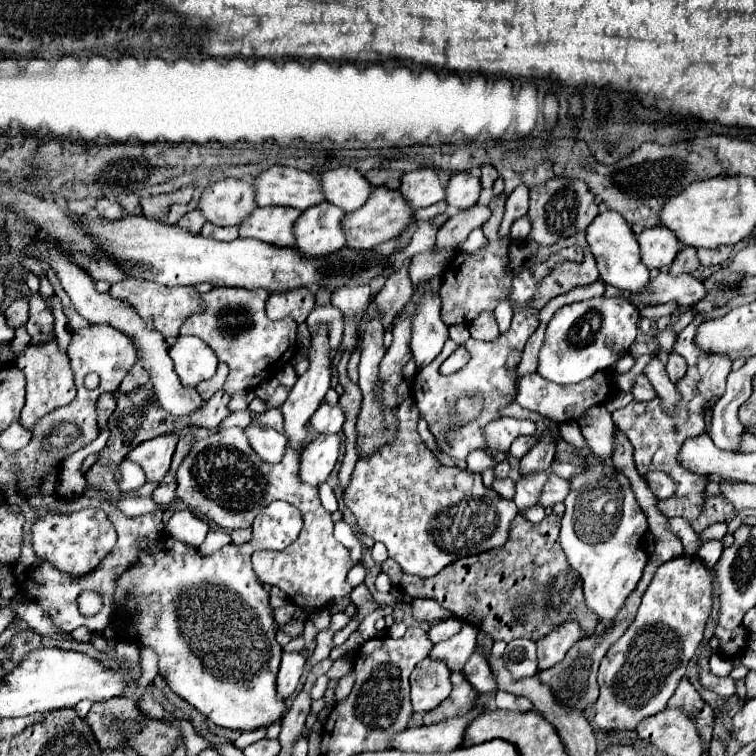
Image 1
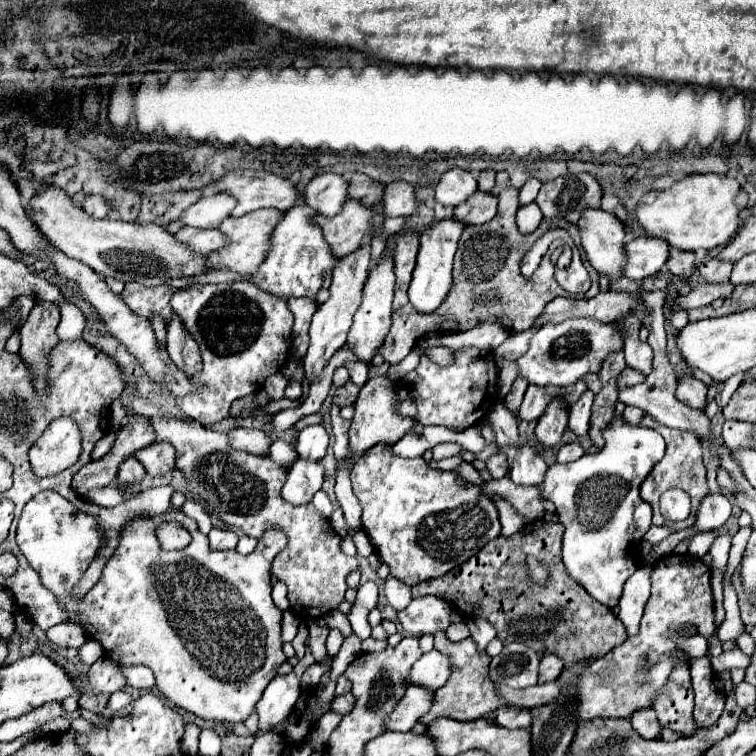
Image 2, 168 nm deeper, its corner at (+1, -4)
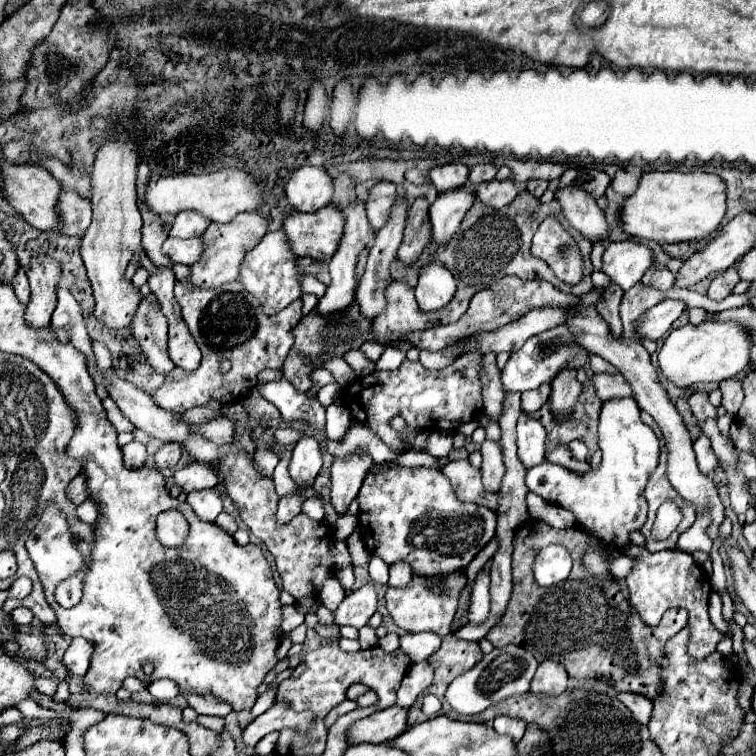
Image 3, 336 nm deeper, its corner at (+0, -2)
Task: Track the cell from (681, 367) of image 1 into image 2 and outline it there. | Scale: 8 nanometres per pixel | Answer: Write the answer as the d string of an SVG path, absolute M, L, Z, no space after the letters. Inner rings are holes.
M680 375L678 377L678 385L676 385L676 397L694 409L702 409L704 407L704 399L706 399L706 385L702 381L698 381L692 375Z

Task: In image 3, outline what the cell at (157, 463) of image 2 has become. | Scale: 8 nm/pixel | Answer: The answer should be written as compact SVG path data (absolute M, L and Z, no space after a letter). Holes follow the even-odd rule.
M167 443L163 445L157 453L155 453L155 463L157 463L157 469L165 469L165 467L175 467L177 461L181 457L181 445L177 443Z

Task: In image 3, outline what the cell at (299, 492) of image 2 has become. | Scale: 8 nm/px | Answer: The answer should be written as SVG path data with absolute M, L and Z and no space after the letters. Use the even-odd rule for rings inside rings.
M299 493L287 495L279 501L279 509L277 509L277 521L279 523L289 523L295 515L301 513L301 505L303 505L303 497Z

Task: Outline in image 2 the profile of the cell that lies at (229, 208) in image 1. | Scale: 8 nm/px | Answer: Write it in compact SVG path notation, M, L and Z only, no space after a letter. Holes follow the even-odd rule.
M228 193L204 195L204 197L200 197L200 201L190 205L182 213L180 221L184 225L192 225L192 227L200 227L200 229L218 229L220 223L226 217L230 217L234 207L236 207L236 199L232 199L232 195L228 195Z

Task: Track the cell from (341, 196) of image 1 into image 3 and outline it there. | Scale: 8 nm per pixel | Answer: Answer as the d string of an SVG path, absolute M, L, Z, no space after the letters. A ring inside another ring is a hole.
M299 167L293 171L285 185L285 197L297 211L317 211L331 203L333 179L325 169L319 167Z

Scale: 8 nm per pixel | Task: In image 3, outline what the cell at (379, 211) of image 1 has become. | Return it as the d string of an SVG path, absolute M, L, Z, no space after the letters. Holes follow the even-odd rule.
M325 205L317 213L291 211L283 219L283 233L297 257L329 259L343 235L345 219L335 205Z

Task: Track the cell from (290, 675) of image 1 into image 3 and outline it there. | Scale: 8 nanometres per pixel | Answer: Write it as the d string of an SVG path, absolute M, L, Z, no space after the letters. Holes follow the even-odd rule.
M273 703L269 711L259 715L253 723L249 723L243 731L243 743L247 747L255 747L267 733L281 731L281 729L295 729L299 733L307 733L313 725L315 715L311 711L291 711L283 703Z

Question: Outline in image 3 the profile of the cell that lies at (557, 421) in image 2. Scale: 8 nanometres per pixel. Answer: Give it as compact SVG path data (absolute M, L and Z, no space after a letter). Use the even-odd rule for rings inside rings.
M563 369L551 383L551 399L549 405L555 415L567 415L577 397L581 395L581 383L577 381L577 371L575 369Z

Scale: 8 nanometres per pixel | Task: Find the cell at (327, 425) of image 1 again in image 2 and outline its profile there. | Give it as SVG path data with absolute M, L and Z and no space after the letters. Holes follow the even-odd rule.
M322 423L318 425L308 425L300 431L298 435L298 443L296 443L296 451L300 457L304 459L322 459L326 455L328 449L328 433L326 427Z

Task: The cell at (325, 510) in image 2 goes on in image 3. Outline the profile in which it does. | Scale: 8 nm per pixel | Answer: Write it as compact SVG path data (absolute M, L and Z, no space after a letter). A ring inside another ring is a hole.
M307 499L303 505L303 513L311 517L313 521L323 521L325 511L323 511L323 499Z

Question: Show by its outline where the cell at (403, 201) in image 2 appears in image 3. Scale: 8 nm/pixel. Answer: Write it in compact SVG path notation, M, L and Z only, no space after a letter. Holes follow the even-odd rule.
M379 181L371 191L367 199L367 219L375 231L379 231L387 219L389 219L389 209L395 203L395 185L387 181Z

